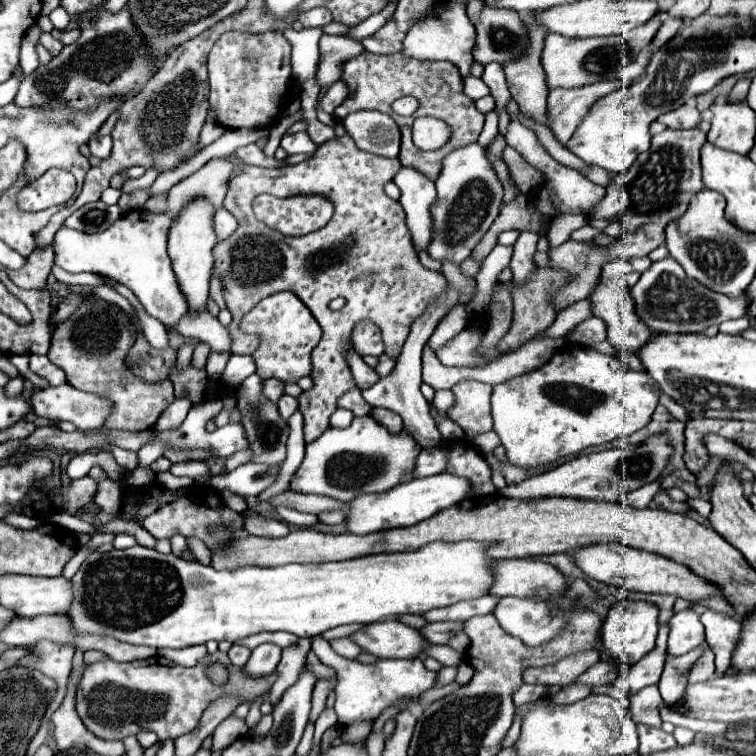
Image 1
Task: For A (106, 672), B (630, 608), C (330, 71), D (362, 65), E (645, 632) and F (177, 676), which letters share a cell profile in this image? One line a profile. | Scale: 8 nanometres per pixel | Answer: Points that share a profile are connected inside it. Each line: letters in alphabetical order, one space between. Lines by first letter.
A F
B E
C
D

